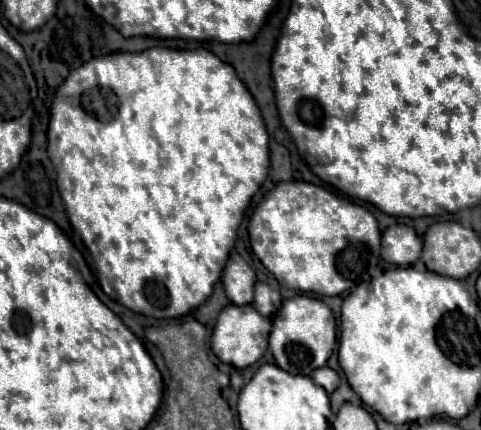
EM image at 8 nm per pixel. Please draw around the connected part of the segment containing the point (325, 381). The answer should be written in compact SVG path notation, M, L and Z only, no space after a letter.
M321 367L321 369L313 371L311 379L313 379L317 385L321 385L325 391L329 391L329 393L333 393L333 391L337 389L337 385L339 385L339 375L337 375L335 369L331 369L331 367Z

